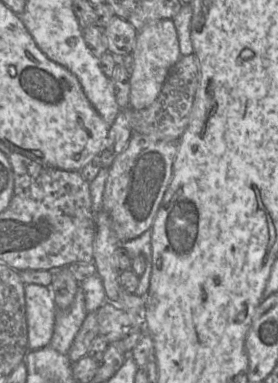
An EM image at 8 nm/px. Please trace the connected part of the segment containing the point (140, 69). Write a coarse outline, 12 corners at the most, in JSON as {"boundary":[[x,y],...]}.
{"boundary":[[172,19],[137,32],[129,107],[158,97],[181,57]]}

